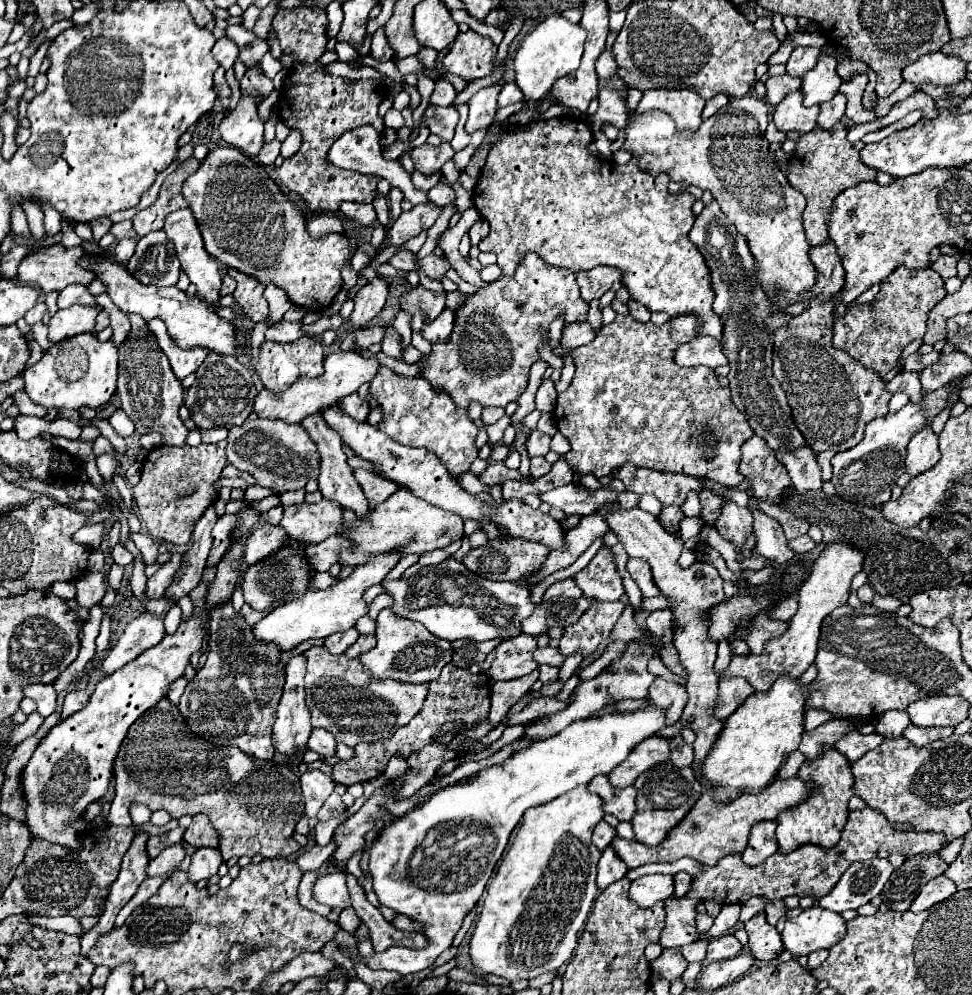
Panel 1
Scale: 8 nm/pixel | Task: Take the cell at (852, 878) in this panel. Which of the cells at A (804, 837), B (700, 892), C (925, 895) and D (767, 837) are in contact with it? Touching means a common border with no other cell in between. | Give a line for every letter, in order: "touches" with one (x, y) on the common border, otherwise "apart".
A: apart
B: touches (846, 870)
C: apart
D: apart

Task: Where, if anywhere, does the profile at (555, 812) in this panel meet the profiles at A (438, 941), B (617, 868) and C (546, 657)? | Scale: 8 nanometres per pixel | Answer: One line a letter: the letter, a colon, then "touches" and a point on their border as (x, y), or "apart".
A: touches (554, 798)
B: touches (596, 872)
C: apart

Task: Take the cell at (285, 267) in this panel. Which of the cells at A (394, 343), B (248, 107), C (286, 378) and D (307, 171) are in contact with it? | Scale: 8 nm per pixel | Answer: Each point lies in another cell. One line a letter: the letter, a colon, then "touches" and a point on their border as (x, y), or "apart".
A: apart
B: touches (241, 151)
C: apart
D: touches (281, 187)

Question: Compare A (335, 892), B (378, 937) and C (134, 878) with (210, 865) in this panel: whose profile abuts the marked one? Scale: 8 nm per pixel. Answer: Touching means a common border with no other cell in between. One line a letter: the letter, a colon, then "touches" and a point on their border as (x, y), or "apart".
A: apart
B: apart
C: apart

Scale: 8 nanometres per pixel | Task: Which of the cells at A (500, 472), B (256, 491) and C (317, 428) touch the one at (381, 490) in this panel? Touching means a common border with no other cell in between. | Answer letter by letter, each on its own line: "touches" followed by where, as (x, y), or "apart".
A: apart
B: apart
C: touches (362, 490)

